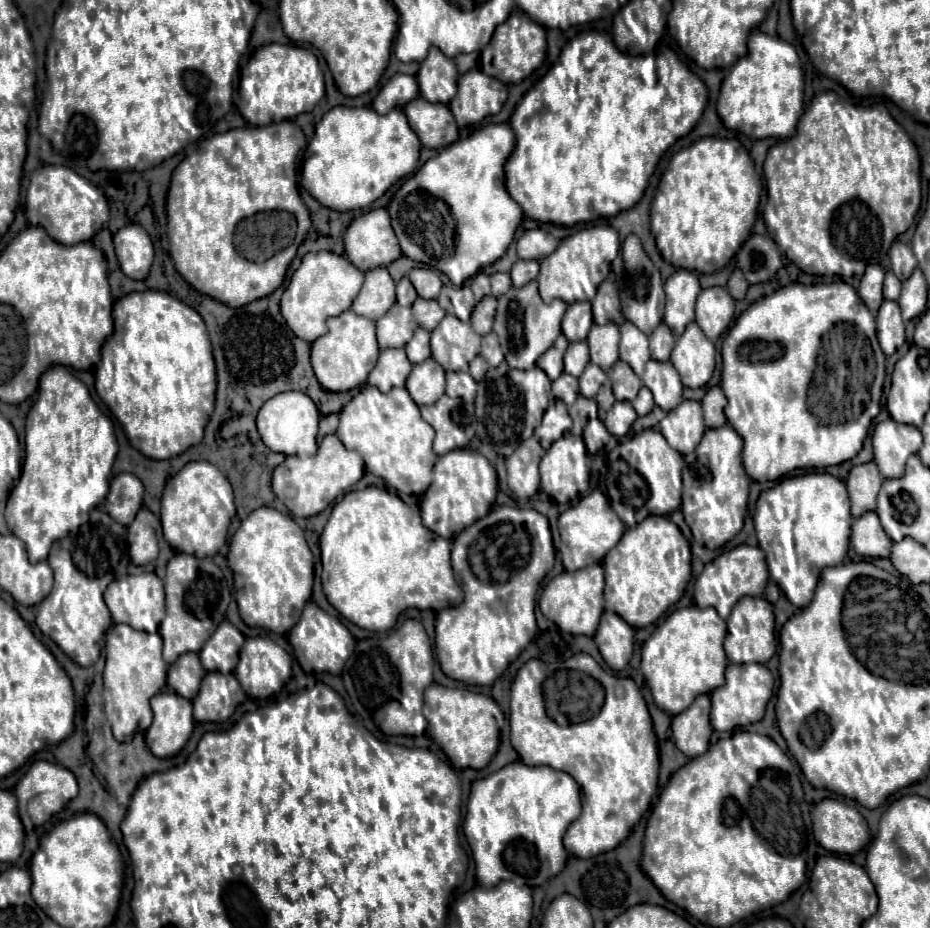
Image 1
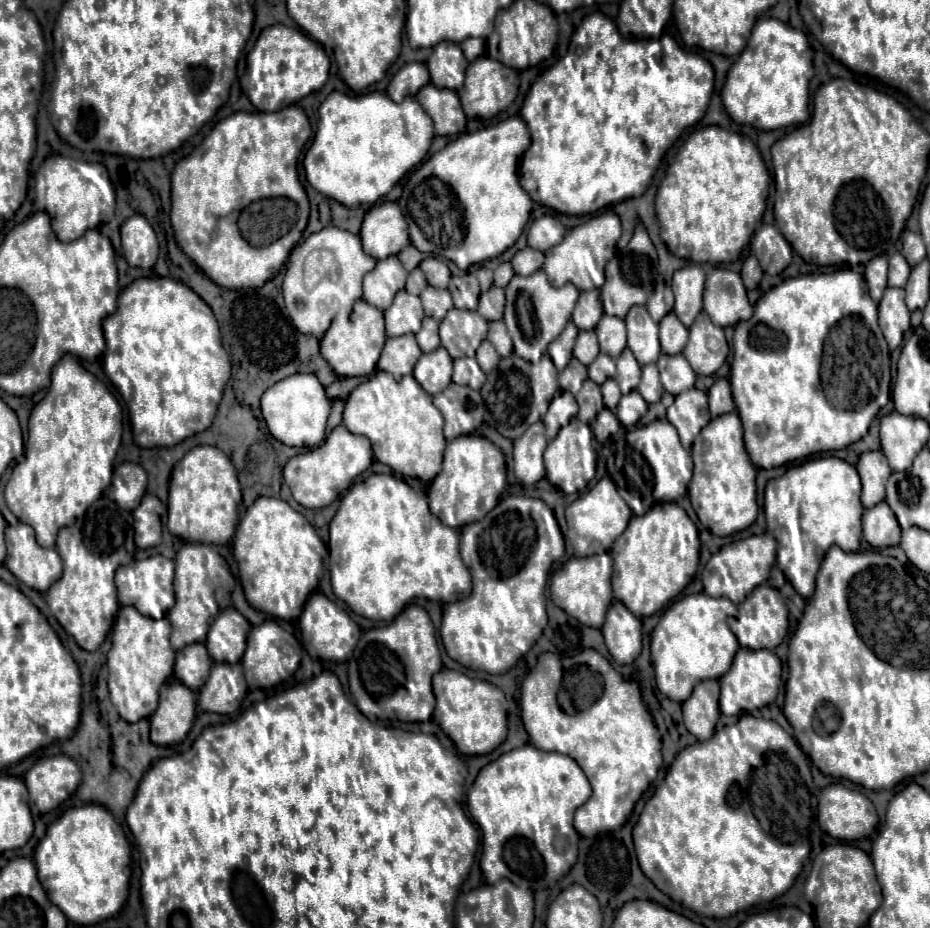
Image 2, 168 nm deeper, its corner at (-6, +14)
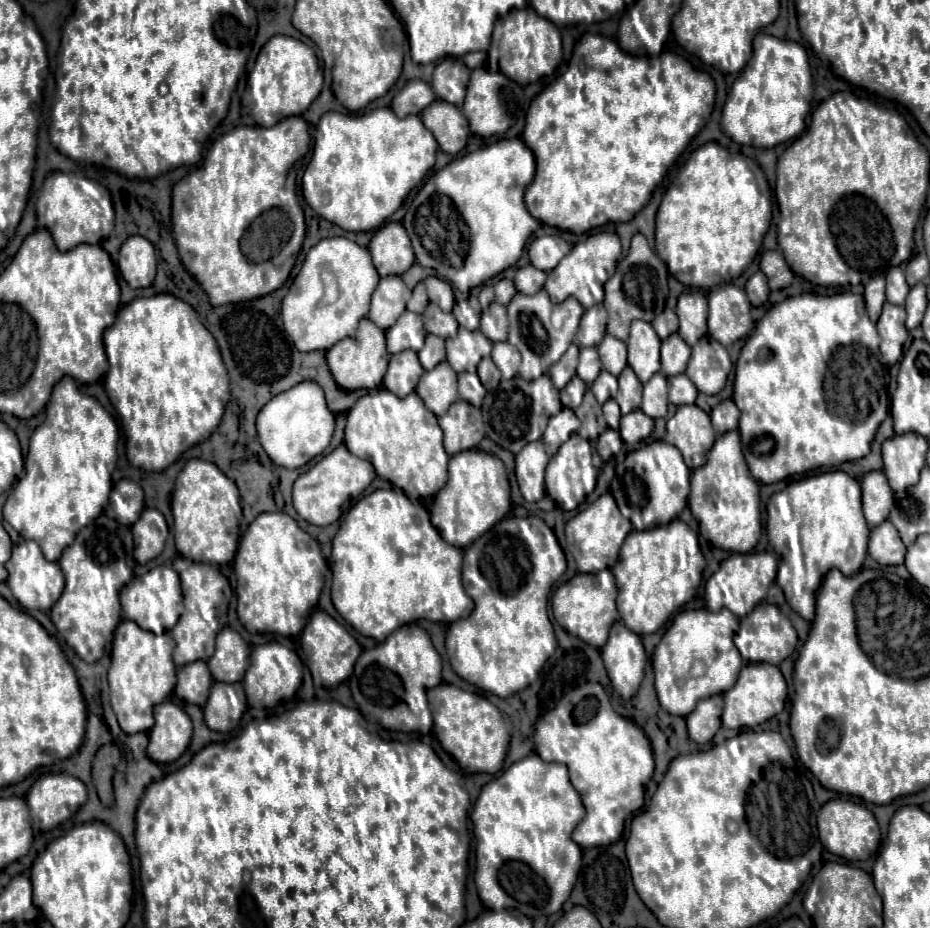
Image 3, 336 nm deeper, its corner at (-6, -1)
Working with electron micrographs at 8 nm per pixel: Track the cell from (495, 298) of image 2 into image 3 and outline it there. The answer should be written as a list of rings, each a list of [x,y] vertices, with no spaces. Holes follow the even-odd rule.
[[[491,303],[489,309],[485,309],[481,315],[481,327],[479,329],[493,343],[505,341],[507,339],[507,307],[503,307],[499,303]]]

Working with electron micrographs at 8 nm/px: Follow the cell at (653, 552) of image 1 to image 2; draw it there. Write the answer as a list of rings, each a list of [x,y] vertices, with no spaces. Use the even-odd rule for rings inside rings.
[[[655,504],[647,514],[633,516],[627,530],[611,548],[613,558],[613,592],[627,608],[647,618],[669,604],[697,572],[699,566],[699,536],[697,526],[687,512],[677,504]]]

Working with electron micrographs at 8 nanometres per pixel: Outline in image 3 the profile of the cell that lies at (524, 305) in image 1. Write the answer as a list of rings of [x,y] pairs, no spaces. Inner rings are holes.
[[[537,291],[535,295],[517,293],[515,299],[507,305],[509,311],[509,343],[515,345],[523,357],[519,375],[527,381],[537,379],[549,371],[553,363],[561,359],[567,347],[575,341],[575,333],[579,327],[579,319],[583,315],[583,307],[577,299],[565,299],[563,303],[551,303],[547,291]]]

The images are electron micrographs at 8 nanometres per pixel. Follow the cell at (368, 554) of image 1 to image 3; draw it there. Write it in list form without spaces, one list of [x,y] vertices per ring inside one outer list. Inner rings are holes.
[[[377,489],[371,495],[359,499],[347,513],[332,541],[330,562],[333,605],[337,613],[365,637],[385,641],[405,623],[413,623],[417,619],[453,623],[457,619],[469,617],[473,611],[473,601],[465,593],[461,581],[463,549],[447,545],[439,531],[431,525],[427,509],[413,505],[401,491]]]

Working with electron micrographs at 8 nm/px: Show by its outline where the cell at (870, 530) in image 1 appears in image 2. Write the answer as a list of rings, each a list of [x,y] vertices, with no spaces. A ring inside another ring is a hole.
[[[877,504],[875,508],[867,508],[863,514],[863,536],[873,548],[897,546],[901,540],[901,528],[895,520],[895,514],[887,504]]]

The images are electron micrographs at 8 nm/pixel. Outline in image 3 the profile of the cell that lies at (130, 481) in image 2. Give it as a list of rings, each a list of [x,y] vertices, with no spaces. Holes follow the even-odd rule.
[[[121,479],[115,483],[109,501],[117,521],[129,527],[139,519],[143,511],[143,489],[131,479]]]

